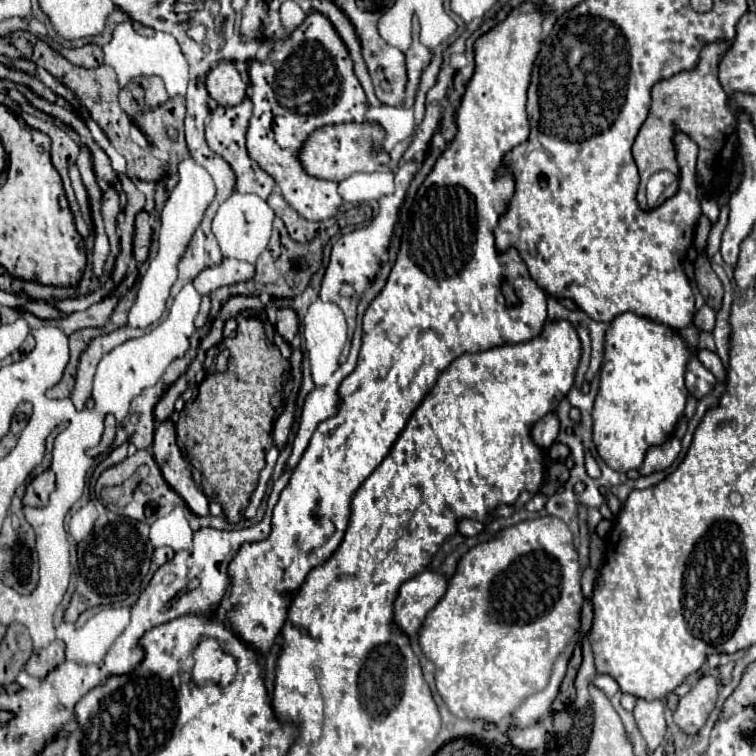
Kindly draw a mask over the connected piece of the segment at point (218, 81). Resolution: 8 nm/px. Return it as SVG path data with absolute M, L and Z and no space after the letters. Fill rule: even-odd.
M220 61L210 69L206 87L210 97L222 107L234 107L246 97L246 83L240 79L232 61Z

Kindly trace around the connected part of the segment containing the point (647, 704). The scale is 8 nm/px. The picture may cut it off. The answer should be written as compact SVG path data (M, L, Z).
M638 699L634 707L634 719L636 719L636 727L644 737L648 753L654 753L656 747L660 747L666 737L664 703L660 699L654 699L654 701Z

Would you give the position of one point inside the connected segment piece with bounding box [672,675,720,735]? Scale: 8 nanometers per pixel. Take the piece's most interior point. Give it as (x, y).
(693, 710)

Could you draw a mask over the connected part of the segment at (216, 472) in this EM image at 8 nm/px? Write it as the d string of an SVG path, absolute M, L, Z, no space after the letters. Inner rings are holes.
M266 313L256 317L236 317L238 329L234 337L224 339L230 351L228 371L208 375L196 385L196 395L184 409L184 445L190 463L202 471L202 485L210 485L214 501L224 509L230 523L238 523L244 515L250 495L258 485L258 475L266 467L266 451L272 447L274 409L270 397L283 391L287 376L286 363L274 347L274 327Z

